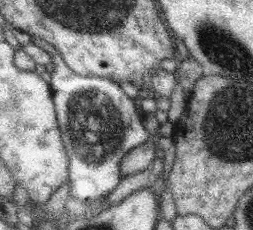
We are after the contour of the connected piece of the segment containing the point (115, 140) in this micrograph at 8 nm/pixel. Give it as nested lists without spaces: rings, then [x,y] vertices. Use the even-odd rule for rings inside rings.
[[[34,36],[33,42],[54,55],[56,61],[56,71],[54,71],[54,93],[56,93],[56,101],[58,101],[58,115],[60,115],[62,135],[65,137],[67,148],[71,157],[71,180],[73,181],[73,196],[81,200],[102,201],[109,193],[112,193],[120,183],[122,178],[126,177],[124,169],[121,165],[126,156],[133,149],[148,143],[152,137],[152,133],[144,127],[145,113],[141,110],[136,98],[130,97],[122,85],[109,77],[90,76],[84,77],[74,72],[66,60],[62,52],[43,37]]]

